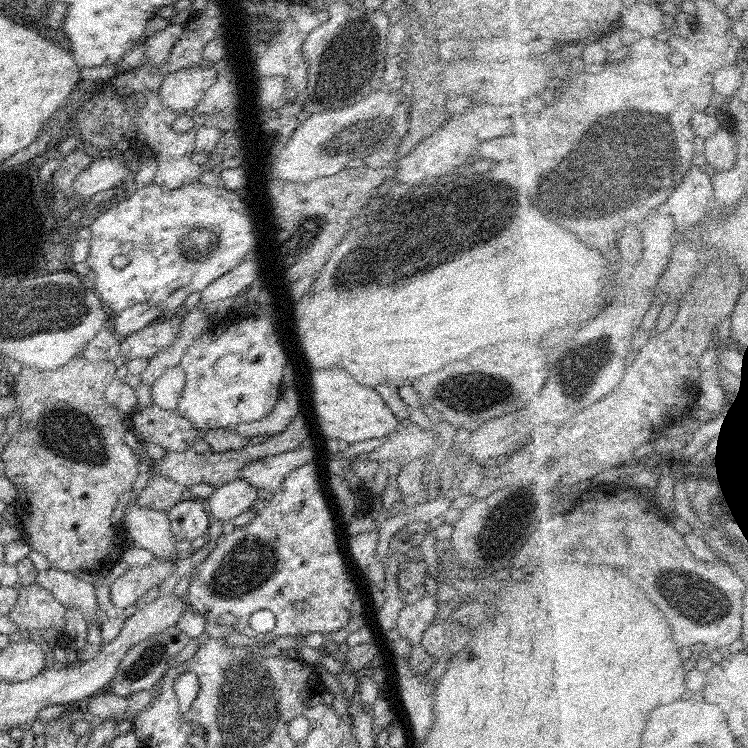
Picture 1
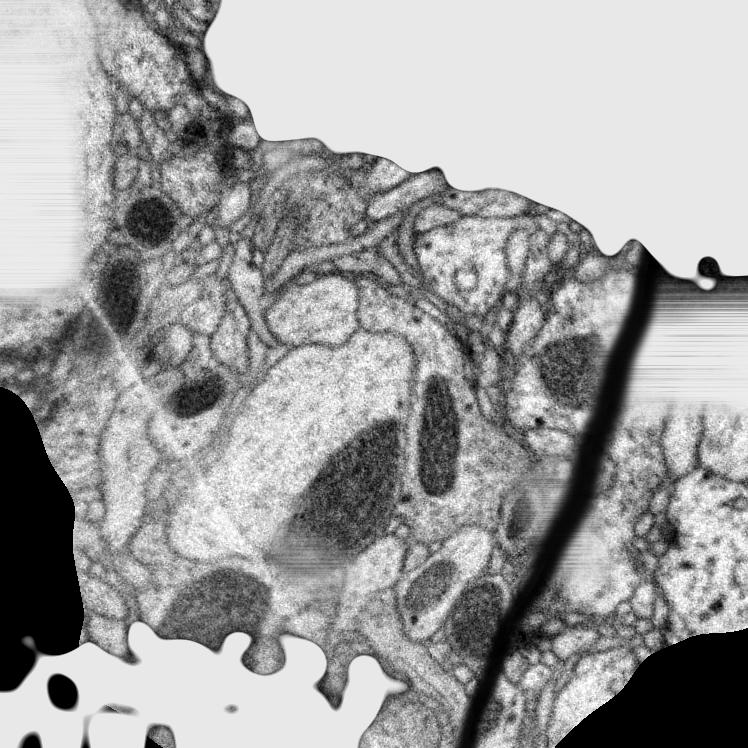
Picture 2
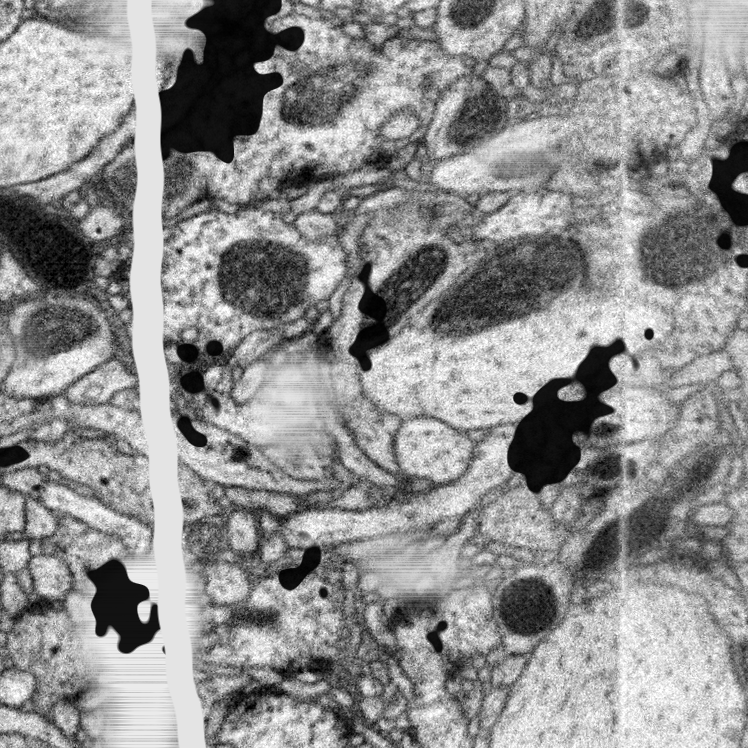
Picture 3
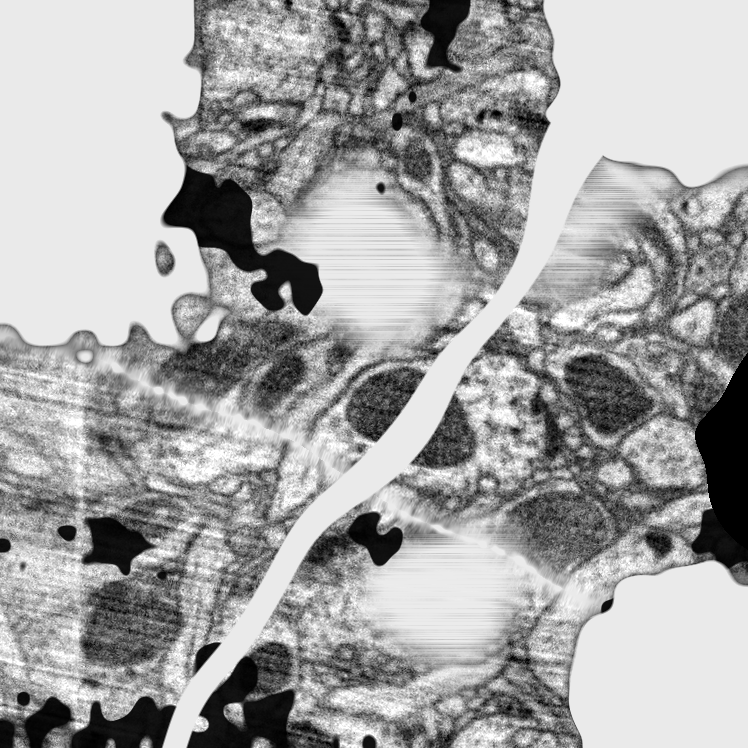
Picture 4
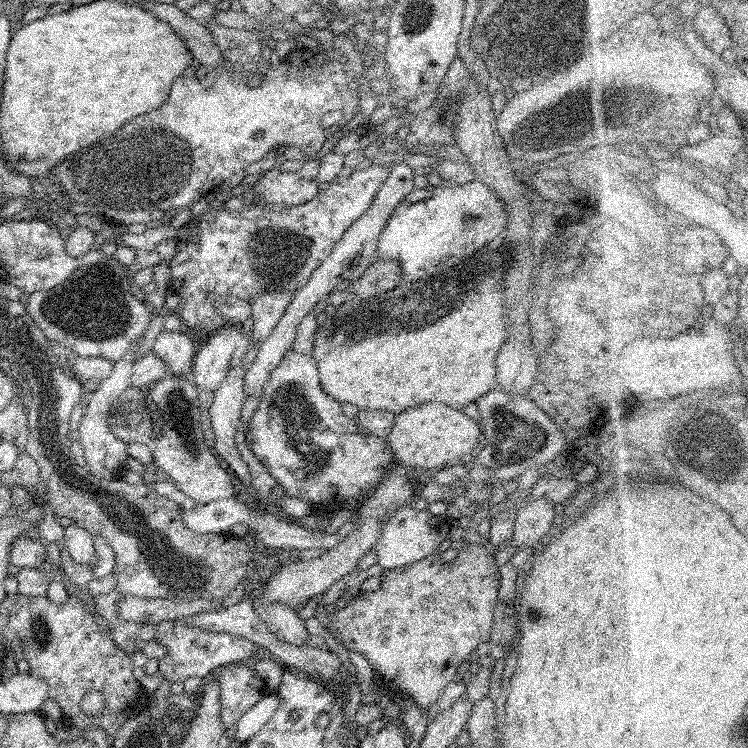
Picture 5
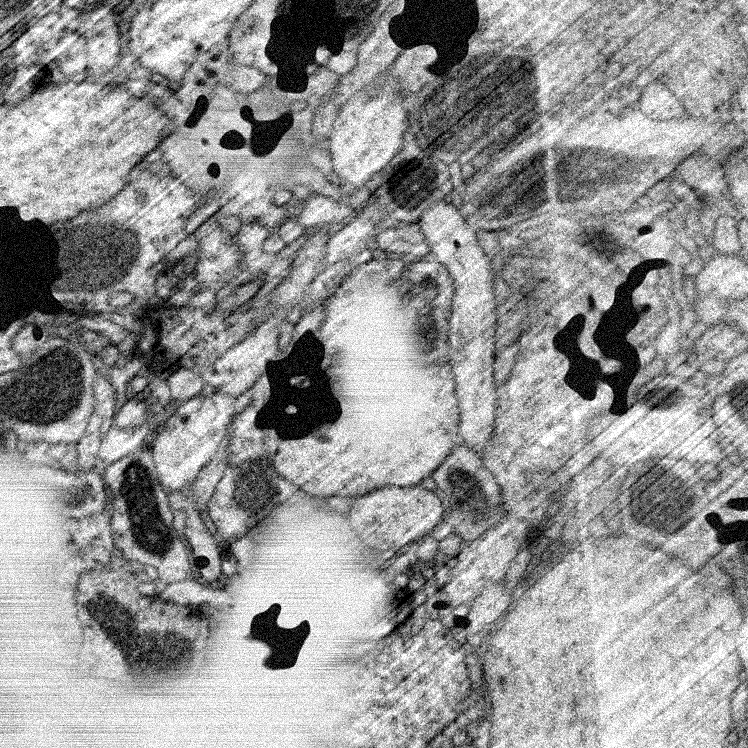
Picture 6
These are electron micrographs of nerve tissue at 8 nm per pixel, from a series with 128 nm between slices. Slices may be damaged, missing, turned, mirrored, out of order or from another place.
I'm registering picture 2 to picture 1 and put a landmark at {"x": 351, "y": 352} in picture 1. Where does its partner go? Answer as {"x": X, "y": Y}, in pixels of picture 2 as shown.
{"x": 335, "y": 372}

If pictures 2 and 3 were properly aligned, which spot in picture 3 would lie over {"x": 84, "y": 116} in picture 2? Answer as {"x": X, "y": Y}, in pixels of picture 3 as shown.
{"x": 530, "y": 732}

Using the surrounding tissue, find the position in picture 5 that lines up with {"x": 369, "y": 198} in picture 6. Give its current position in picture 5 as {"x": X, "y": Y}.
{"x": 415, "y": 123}

